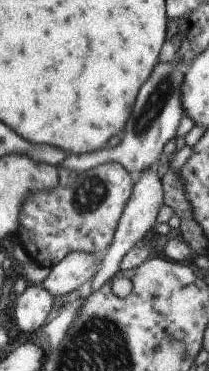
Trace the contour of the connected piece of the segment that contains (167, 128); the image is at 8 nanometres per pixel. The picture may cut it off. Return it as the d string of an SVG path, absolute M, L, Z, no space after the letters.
M182 60L157 62L152 72L150 72L148 80L138 90L136 104L134 104L134 108L132 108L131 114L124 124L120 142L112 148L105 147L92 153L80 154L80 156L70 154L62 160L60 165L68 168L68 170L80 173L104 162L116 162L133 179L144 170L148 170L154 162L158 162L164 144L175 137L178 122L183 116L184 108L182 108L178 90L182 86L186 66L187 64L184 64Z

